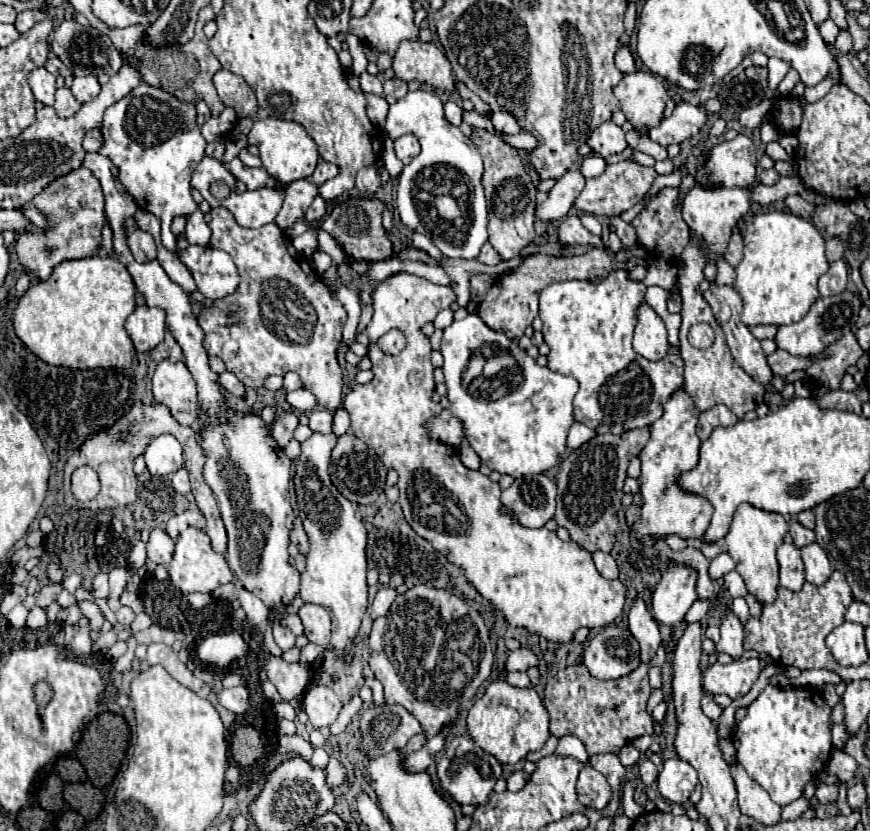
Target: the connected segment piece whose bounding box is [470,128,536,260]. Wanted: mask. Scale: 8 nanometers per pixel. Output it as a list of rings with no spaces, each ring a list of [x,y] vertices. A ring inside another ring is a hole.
[[[474,128],[470,138],[478,152],[484,156],[484,176],[482,184],[488,200],[488,234],[490,244],[496,252],[508,260],[520,256],[520,250],[534,240],[534,210],[536,210],[536,188],[524,168],[524,162],[516,148],[502,142],[502,138],[490,134],[488,130]]]

